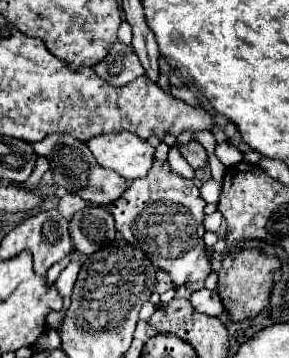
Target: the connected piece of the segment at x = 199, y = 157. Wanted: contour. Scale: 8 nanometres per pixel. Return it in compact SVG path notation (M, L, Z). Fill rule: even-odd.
M190 141L190 143L186 143L186 145L178 145L180 147L180 153L182 153L182 157L194 167L194 169L200 169L200 167L204 167L206 165L206 161L208 161L208 155L206 155L206 149L198 143L198 141Z

